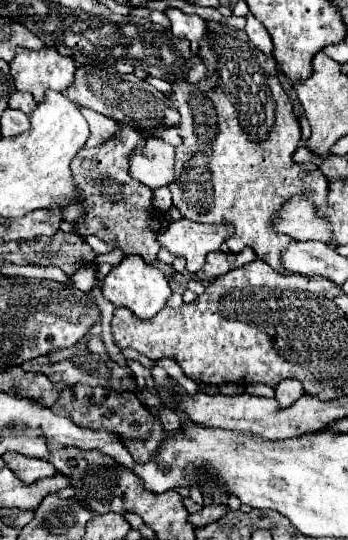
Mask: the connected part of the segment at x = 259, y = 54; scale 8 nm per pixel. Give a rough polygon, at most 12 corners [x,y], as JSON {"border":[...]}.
{"border":[[209,23],[201,83],[171,83],[173,205],[231,223],[285,273],[269,225],[327,179],[293,161],[299,121],[273,55]]}

